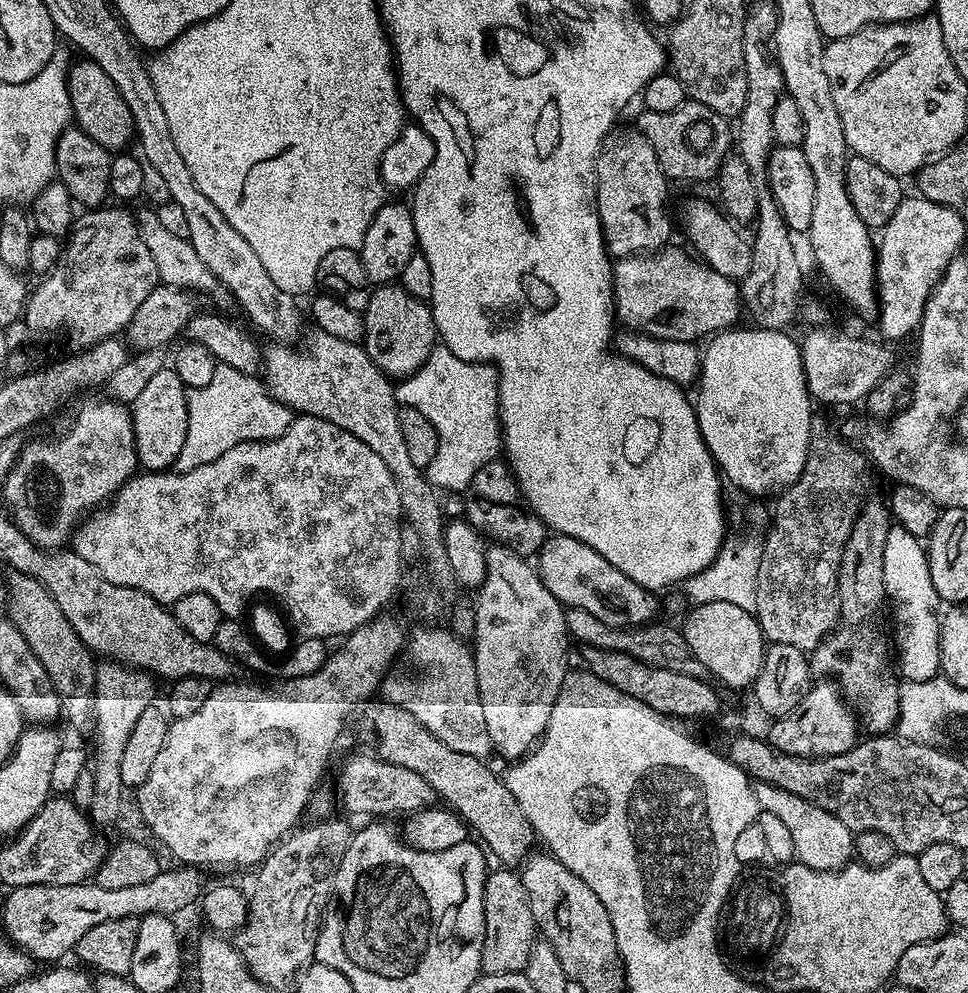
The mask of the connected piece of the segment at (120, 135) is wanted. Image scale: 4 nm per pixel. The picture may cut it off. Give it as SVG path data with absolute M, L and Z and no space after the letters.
M80 58L80 61L73 63L68 70L68 93L70 94L70 106L72 107L72 120L75 127L80 128L98 146L102 146L107 152L120 154L125 151L128 143L133 143L136 135L134 126L134 114L130 114L130 106L126 106L126 101L122 99L122 94L118 94L118 86L98 66L87 58Z

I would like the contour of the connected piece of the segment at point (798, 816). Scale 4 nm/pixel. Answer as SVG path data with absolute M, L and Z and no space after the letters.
M757 783L755 785L756 797L761 809L774 818L779 818L790 830L790 838L794 838L796 860L801 864L810 866L814 870L823 872L836 872L845 868L854 856L854 834L834 814L822 810L814 802L806 798L798 798L798 794L790 794L790 790L782 790L773 784Z

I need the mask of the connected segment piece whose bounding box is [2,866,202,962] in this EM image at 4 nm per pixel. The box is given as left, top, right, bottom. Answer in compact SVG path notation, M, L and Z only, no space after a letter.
M175 866L169 870L162 870L154 878L150 878L150 882L142 882L142 886L126 886L123 890L106 890L102 886L98 886L94 882L85 882L83 884L71 884L70 886L54 886L53 884L35 884L34 886L18 886L11 889L7 893L8 897L4 900L4 928L2 928L3 935L7 936L17 948L27 952L32 957L33 961L40 962L40 960L52 960L48 962L56 962L59 956L64 956L75 949L78 938L82 938L82 934L86 934L86 930L90 930L93 926L99 926L101 922L110 922L110 918L130 918L135 916L149 916L150 914L162 914L163 916L175 917L176 912L180 912L183 908L188 908L197 903L202 895L202 883L200 884L201 869L196 866Z

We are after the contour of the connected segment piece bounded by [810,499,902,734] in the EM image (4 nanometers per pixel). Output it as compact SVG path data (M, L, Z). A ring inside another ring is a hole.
M869 499L860 509L841 558L839 625L810 653L813 673L835 681L844 699L854 709L863 731L865 728L868 734L891 733L900 718L902 684L894 667L889 633L884 633L884 616L880 613L886 608L883 551L893 525L893 515L883 499Z

